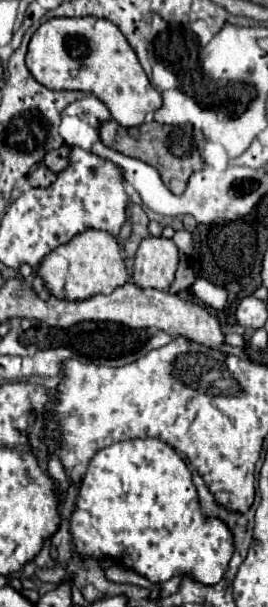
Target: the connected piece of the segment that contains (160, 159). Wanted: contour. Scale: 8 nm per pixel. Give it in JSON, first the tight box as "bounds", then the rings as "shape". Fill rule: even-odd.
{"bounds":[139,123,205,195],"shape":[[[151,123],[145,129],[145,139],[139,141],[139,151],[143,151],[143,155],[139,155],[139,159],[153,165],[159,171],[165,187],[175,195],[181,195],[185,191],[185,187],[187,187],[189,177],[195,171],[201,171],[205,167],[205,161],[203,161],[203,157],[199,153],[199,145],[195,141],[193,127],[189,127],[189,125],[171,127],[171,125]],[[173,155],[175,155],[175,159],[173,159]]]}

